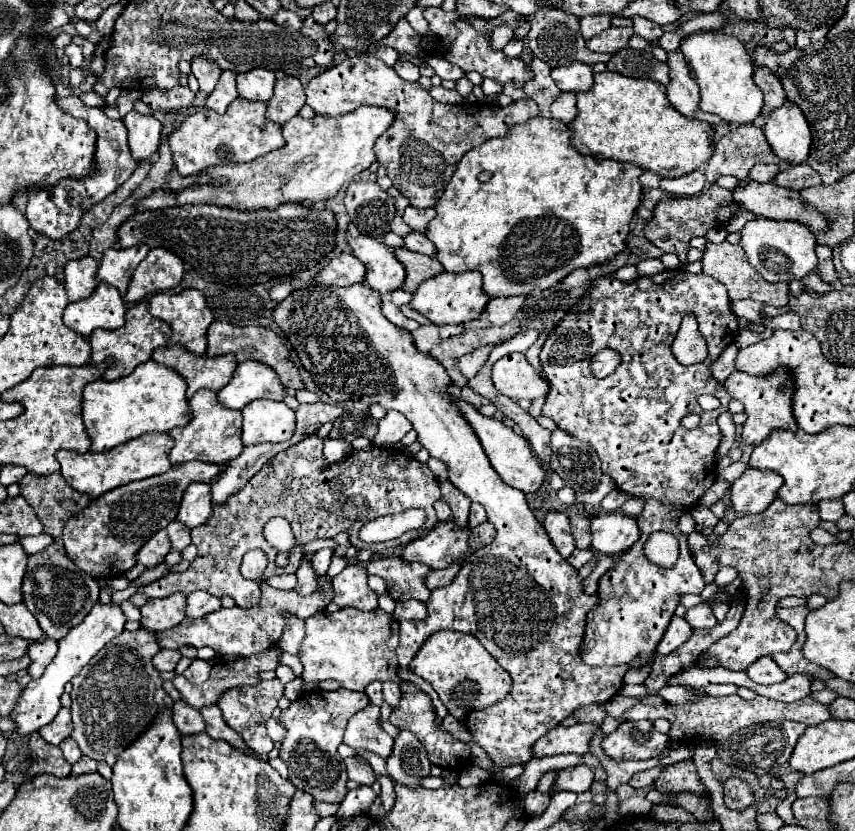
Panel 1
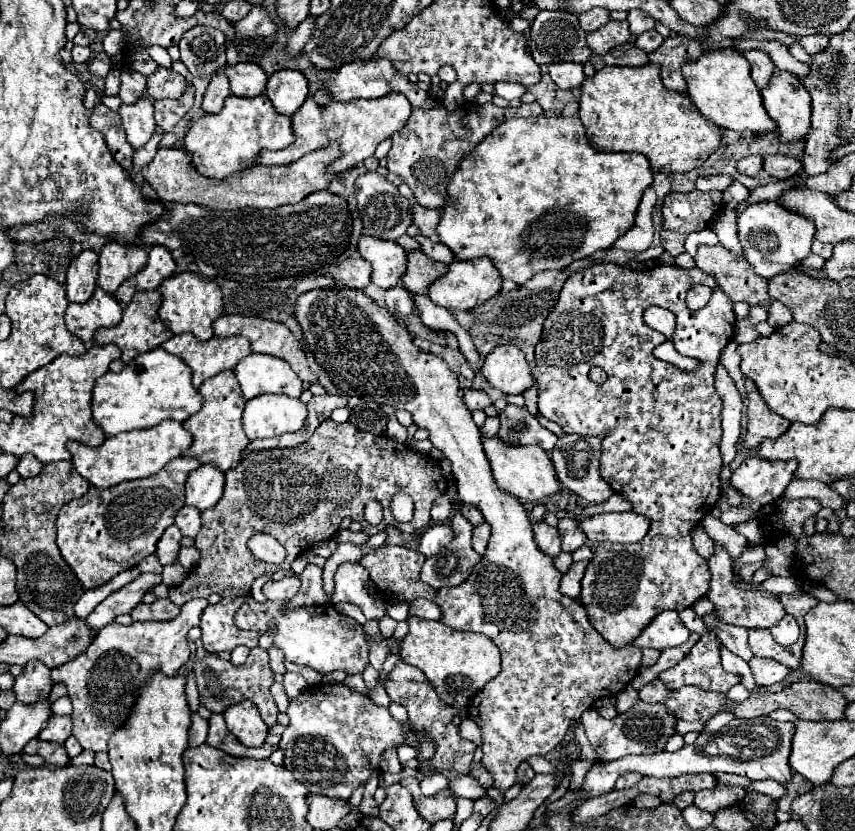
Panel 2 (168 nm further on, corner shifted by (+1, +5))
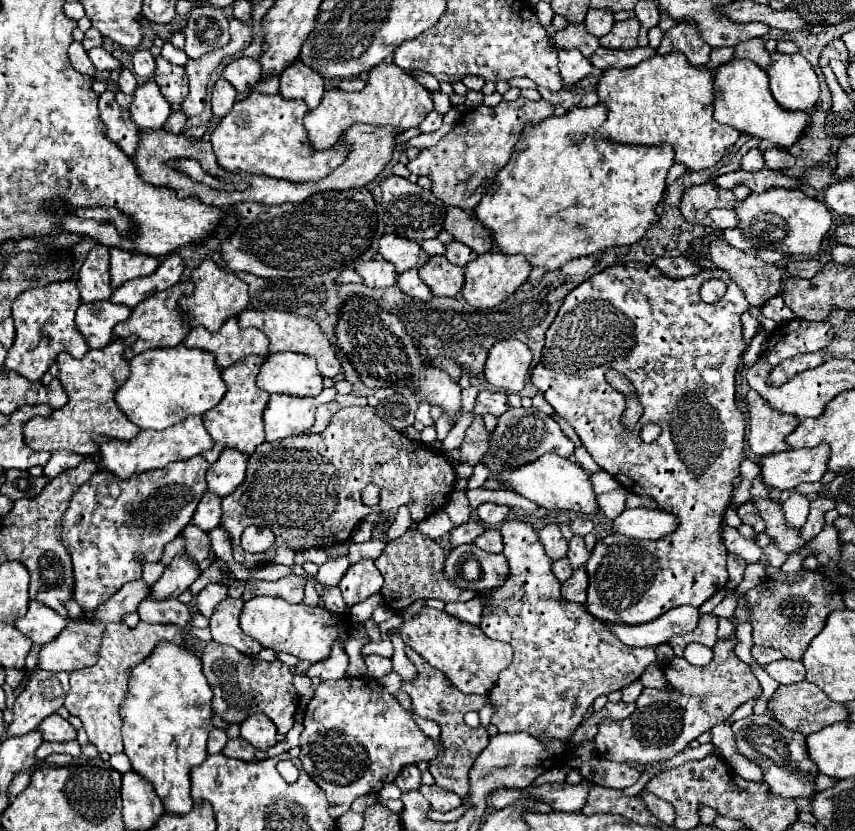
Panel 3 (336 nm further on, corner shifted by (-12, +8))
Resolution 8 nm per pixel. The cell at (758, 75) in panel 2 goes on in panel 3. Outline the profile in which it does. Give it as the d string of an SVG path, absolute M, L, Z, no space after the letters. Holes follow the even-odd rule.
M752 38L752 40L746 40L746 42L738 44L734 56L736 56L736 58L750 58L750 60L754 60L762 70L770 68L770 64L772 64L772 54L766 50L762 38Z

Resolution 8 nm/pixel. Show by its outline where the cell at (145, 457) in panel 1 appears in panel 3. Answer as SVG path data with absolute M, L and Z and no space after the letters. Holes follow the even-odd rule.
M190 416L166 430L142 430L138 432L136 438L132 438L130 442L124 440L114 440L114 438L106 438L106 436L94 436L92 438L98 448L100 448L100 466L114 474L120 480L128 480L132 474L136 472L146 472L146 470L154 470L154 468L166 468L170 462L176 460L186 460L192 458L196 454L202 454L204 450L212 448L212 438L206 432L202 418L200 416Z

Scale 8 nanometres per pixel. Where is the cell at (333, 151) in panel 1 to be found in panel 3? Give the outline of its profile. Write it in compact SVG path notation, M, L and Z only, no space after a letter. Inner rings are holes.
M382 62L370 70L368 82L362 92L348 94L338 88L324 92L320 106L306 114L304 124L312 142L312 150L328 150L338 142L346 128L350 128L356 122L408 130L420 126L430 110L434 110L430 92L422 84L418 84L406 70L398 68L396 64Z

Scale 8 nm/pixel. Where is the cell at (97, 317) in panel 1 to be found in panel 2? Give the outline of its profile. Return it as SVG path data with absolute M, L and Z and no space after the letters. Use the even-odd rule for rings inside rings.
M95 289L87 303L69 303L65 311L67 329L77 335L83 343L91 343L93 333L99 327L113 327L121 321L121 305L113 295Z

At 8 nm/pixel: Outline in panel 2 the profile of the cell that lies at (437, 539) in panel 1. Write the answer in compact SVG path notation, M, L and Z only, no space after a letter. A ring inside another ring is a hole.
M435 523L431 525L421 541L419 541L419 551L425 555L425 557L431 557L431 555L437 555L437 551L441 551L449 541L453 539L453 531L451 531L451 525L449 523Z

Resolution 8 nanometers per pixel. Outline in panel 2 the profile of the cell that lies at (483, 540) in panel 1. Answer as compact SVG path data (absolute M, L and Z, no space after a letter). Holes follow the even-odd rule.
M481 523L481 525L473 527L473 549L475 549L479 555L485 553L485 547L487 547L489 535L491 535L491 529L489 529L487 523Z

